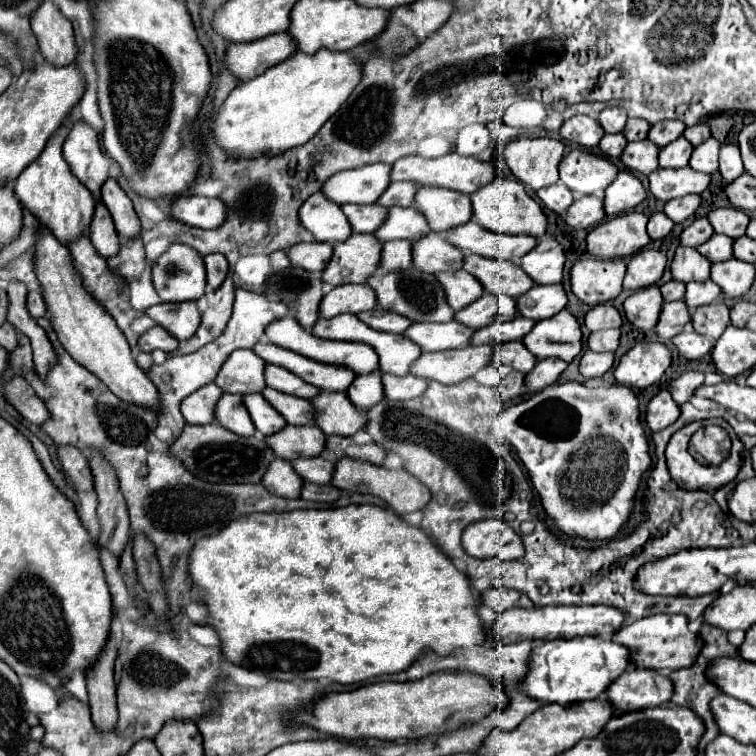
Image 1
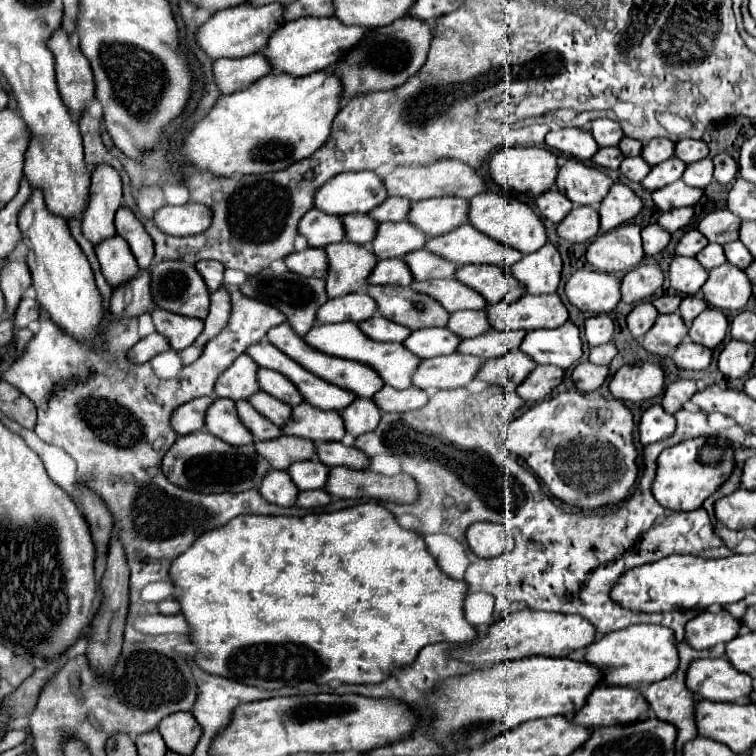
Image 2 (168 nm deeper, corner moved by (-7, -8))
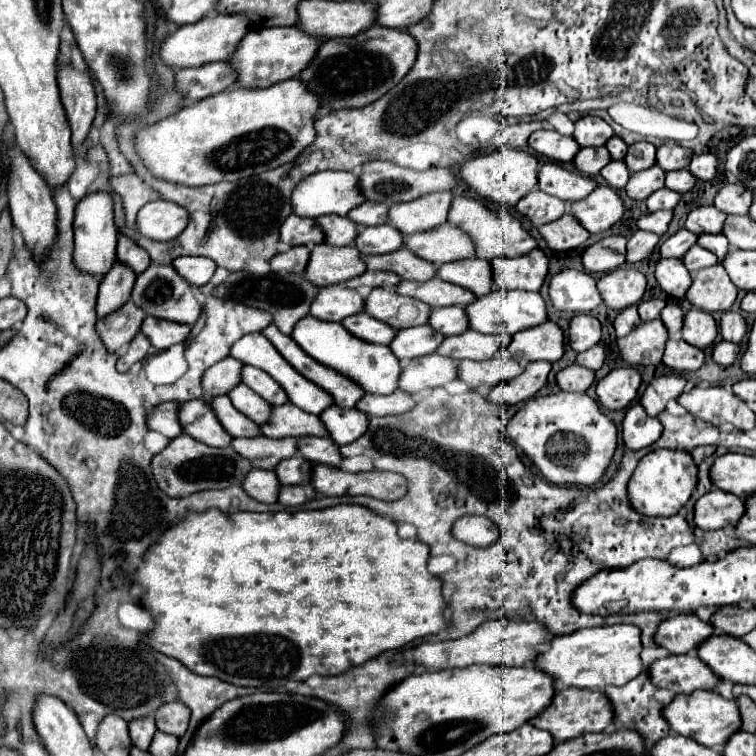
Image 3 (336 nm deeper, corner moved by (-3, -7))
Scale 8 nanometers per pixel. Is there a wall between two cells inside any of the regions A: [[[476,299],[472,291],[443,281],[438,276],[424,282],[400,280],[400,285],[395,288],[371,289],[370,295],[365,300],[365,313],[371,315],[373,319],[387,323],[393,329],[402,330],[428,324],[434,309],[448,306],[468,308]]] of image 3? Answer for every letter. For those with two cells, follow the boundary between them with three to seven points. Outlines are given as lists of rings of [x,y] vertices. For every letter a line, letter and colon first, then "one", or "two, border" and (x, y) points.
A: two, border (395, 288), (400, 294), (418, 298), (433, 309)

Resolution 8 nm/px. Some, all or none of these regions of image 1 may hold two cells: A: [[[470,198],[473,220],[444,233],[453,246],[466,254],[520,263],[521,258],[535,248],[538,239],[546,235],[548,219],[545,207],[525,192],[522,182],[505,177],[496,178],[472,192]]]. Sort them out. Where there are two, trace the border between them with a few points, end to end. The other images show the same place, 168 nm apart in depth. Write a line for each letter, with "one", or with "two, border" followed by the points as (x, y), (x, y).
A: two, border (472, 220), (483, 227), (500, 233), (525, 233), (538, 238)

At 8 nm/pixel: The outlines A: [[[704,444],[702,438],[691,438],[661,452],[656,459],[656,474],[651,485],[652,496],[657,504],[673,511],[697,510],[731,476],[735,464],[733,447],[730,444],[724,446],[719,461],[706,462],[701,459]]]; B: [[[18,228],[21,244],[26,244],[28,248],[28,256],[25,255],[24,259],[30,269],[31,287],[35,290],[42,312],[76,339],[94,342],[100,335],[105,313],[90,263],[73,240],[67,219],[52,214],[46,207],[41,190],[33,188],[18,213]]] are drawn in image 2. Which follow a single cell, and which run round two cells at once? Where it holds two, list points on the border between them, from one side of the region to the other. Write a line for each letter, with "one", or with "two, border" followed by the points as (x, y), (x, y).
A: one
B: one

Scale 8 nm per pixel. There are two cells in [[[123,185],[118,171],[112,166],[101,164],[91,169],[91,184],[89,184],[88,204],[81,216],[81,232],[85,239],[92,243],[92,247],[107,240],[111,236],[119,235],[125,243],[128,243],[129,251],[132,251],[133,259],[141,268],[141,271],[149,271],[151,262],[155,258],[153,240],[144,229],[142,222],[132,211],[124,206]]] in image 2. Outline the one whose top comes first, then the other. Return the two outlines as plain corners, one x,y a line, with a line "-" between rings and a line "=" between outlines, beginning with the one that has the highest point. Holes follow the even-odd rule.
101,164
91,169
88,204
81,216
81,232
92,247
117,236
116,211
123,206
123,185
118,171
=
122,206
115,215
116,233
125,243
128,243
129,251
132,251
133,259
141,268
141,271
149,271
151,262
155,258
153,240
144,229
142,222
127,206

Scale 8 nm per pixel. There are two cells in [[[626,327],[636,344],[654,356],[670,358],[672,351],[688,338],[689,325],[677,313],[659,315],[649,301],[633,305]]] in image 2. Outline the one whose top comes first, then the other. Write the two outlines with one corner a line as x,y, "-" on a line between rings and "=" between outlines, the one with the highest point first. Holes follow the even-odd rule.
650,301
636,303
636,305
633,305
632,311
626,316
627,330
637,340
644,336
648,329
652,328
658,315
658,311
653,308
653,304
=
677,313
658,315
652,328
637,339
636,344
654,356
666,356
668,359
676,346
687,340
688,332
689,325

